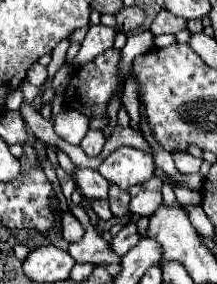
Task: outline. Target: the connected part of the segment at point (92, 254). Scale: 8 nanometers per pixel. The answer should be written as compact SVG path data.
M67 199L67 201L72 213L80 221L86 232L86 235L82 237L82 241L72 243L68 247L68 253L78 263L94 263L94 265L98 265L98 263L118 263L120 255L116 255L114 249L110 247L110 243L104 241L102 235L94 229L83 208L74 205L70 199Z

